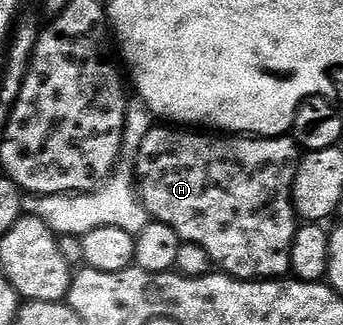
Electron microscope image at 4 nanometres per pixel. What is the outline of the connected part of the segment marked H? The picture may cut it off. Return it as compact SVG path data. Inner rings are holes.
M163 127L167 129L151 129L148 128L144 132L141 139L141 147L137 151L139 157L136 161L133 161L133 168L135 170L135 179L137 182L137 188L139 190L139 200L142 201L148 218L153 221L160 221L165 223L165 227L173 227L173 231L177 231L179 240L189 243L197 243L197 247L202 247L206 253L209 254L212 266L216 270L222 271L229 277L236 277L238 281L270 281L272 279L283 279L291 273L291 252L293 251L293 239L295 238L295 230L297 228L297 218L295 216L295 204L291 196L293 195L293 183L295 182L295 176L297 175L297 167L299 166L299 158L301 156L301 150L295 138L290 135L284 135L282 137L248 137L246 135L216 135L211 131L192 131L187 127Z

